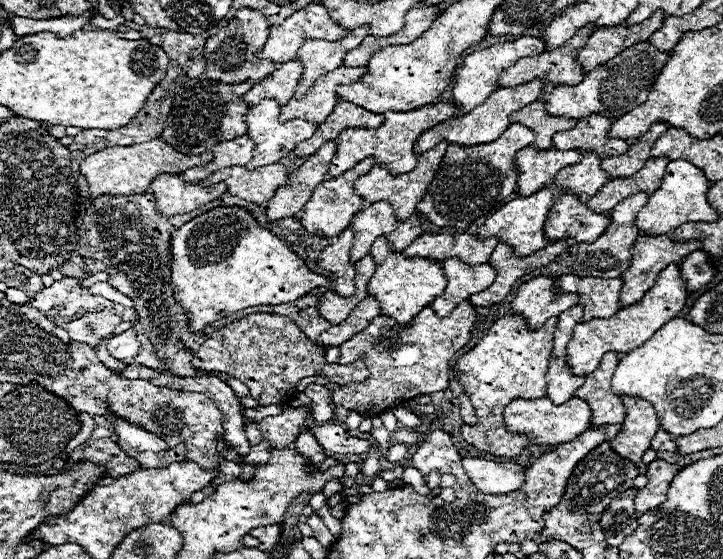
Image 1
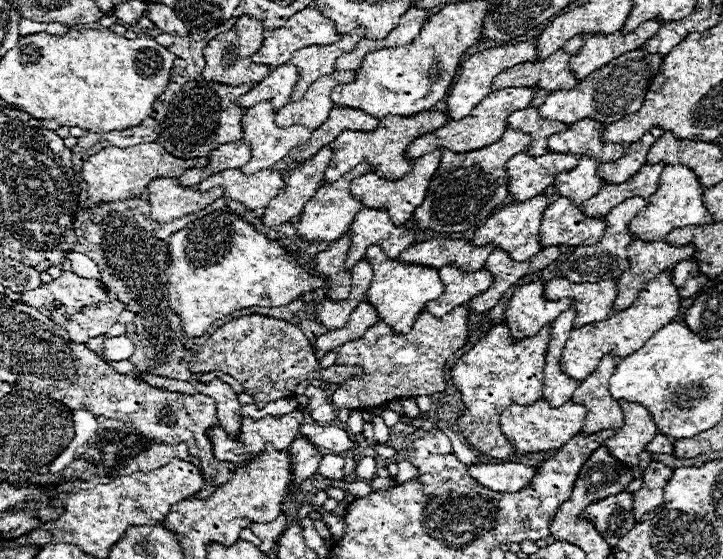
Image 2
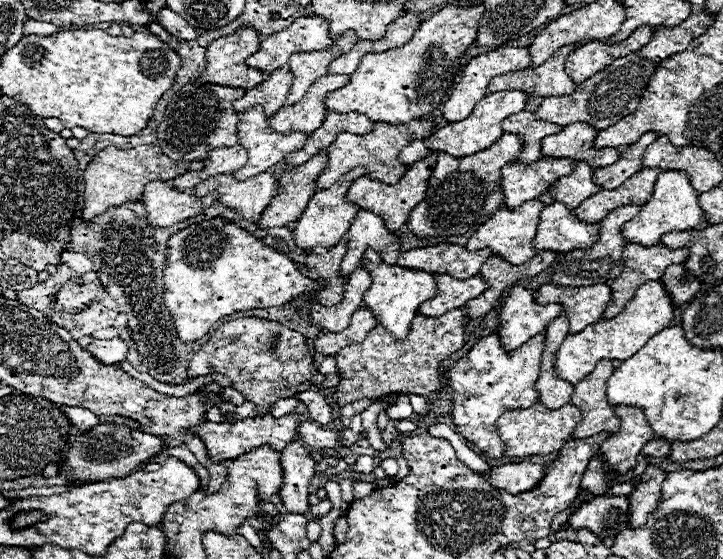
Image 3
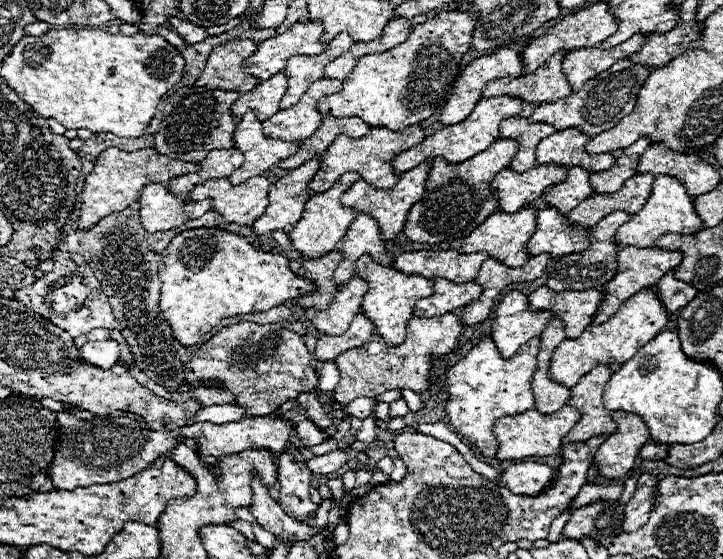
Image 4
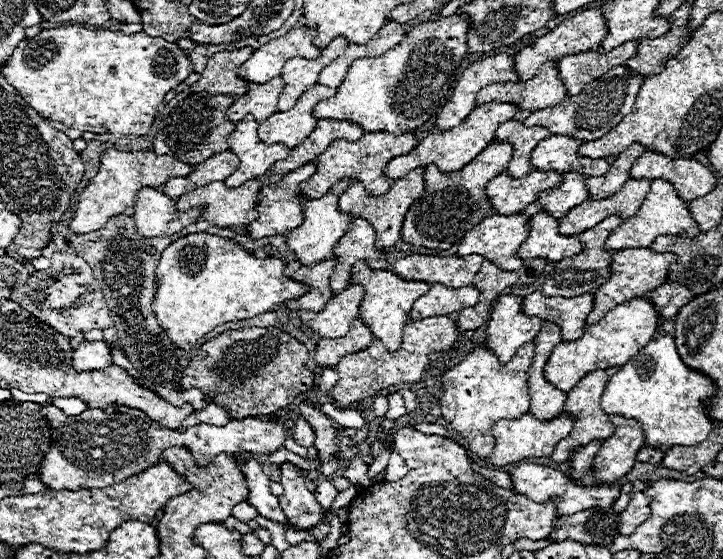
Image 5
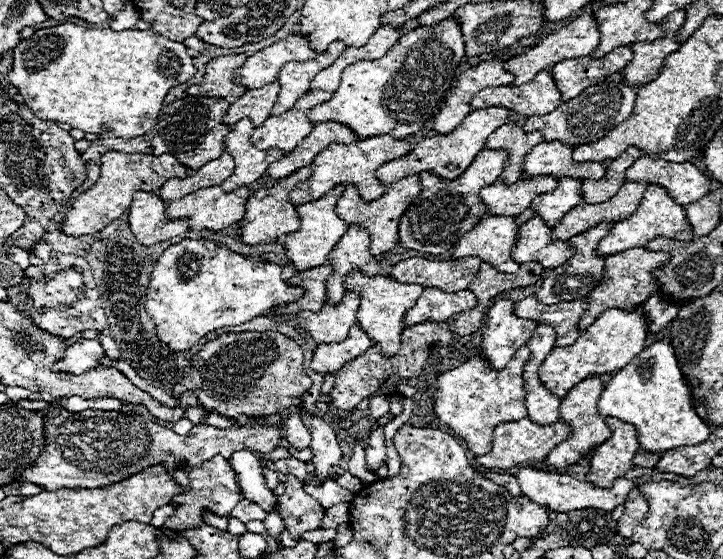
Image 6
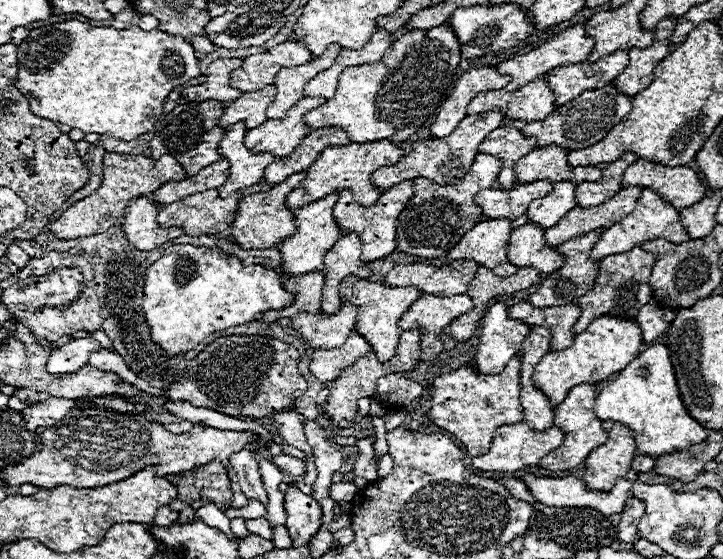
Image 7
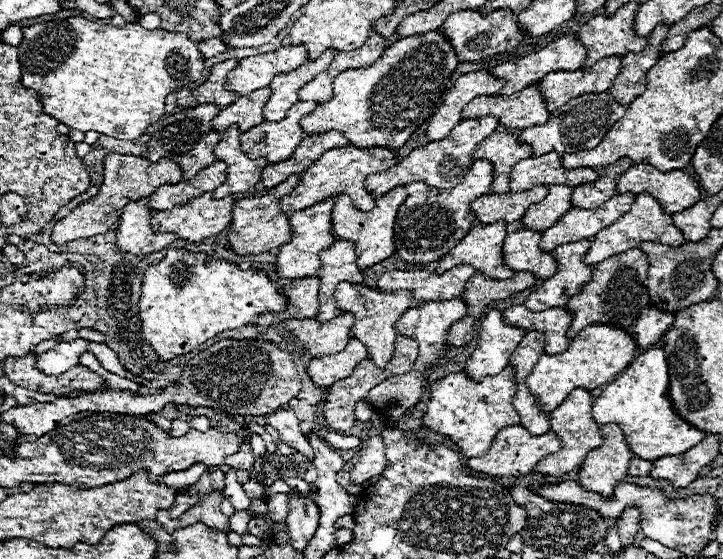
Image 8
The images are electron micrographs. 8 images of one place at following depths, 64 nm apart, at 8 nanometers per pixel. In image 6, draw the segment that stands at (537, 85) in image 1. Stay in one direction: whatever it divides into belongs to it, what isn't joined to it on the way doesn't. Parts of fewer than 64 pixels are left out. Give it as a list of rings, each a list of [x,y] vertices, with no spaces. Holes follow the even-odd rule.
[[[488,108],[488,110],[476,110],[476,112],[470,112],[468,118],[464,118],[464,122],[460,122],[460,126],[452,132],[452,134],[446,134],[446,136],[432,136],[432,138],[426,138],[422,142],[416,144],[414,150],[410,150],[404,158],[396,160],[396,162],[388,162],[384,166],[380,166],[376,170],[376,178],[388,186],[388,184],[394,184],[406,176],[412,176],[412,174],[420,174],[420,172],[432,172],[444,180],[454,180],[458,178],[476,158],[476,154],[484,148],[484,142],[486,138],[496,130],[500,128],[502,124],[508,122],[508,116],[512,112],[510,110],[504,110],[504,108]]]

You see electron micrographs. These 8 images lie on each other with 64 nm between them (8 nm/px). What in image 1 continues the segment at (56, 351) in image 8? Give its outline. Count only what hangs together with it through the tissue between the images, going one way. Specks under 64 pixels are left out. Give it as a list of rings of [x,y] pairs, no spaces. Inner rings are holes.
[[[132,328],[110,338],[106,346],[108,346],[108,354],[116,360],[132,360],[140,350],[140,342],[136,340],[136,334]]]

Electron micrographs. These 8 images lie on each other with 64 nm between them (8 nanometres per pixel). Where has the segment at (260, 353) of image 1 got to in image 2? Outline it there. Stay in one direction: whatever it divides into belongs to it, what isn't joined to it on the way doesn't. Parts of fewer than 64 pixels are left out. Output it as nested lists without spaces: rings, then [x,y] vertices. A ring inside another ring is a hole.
[[[242,316],[234,318],[232,322],[220,326],[206,344],[194,354],[194,360],[190,362],[192,374],[206,374],[220,370],[232,378],[236,378],[244,392],[250,394],[258,408],[264,408],[268,402],[276,402],[280,398],[292,398],[296,384],[302,380],[318,378],[322,382],[340,384],[348,376],[360,374],[360,366],[330,366],[326,370],[320,368],[320,362],[314,356],[312,344],[306,340],[306,336],[292,324],[276,318],[264,318],[264,316]]]

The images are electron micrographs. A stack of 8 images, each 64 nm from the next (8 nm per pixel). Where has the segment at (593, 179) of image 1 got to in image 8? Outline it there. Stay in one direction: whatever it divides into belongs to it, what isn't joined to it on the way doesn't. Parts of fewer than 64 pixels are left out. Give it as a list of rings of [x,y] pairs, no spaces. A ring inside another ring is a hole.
[[[550,186],[546,198],[526,210],[522,218],[522,228],[542,232],[544,228],[556,224],[572,208],[570,196],[572,196],[570,186]]]

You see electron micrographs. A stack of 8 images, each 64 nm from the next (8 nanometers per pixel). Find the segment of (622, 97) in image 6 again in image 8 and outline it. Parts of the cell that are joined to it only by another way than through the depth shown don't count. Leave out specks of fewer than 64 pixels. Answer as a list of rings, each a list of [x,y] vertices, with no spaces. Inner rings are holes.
[[[608,92],[584,94],[584,96],[578,96],[572,102],[564,104],[560,110],[552,112],[546,124],[522,130],[518,136],[518,142],[530,144],[534,158],[540,158],[542,154],[548,154],[548,152],[574,154],[580,150],[590,150],[600,144],[600,140],[608,134],[608,130],[614,126],[614,122],[618,122],[624,116],[624,112],[626,112],[626,106],[618,104]]]

